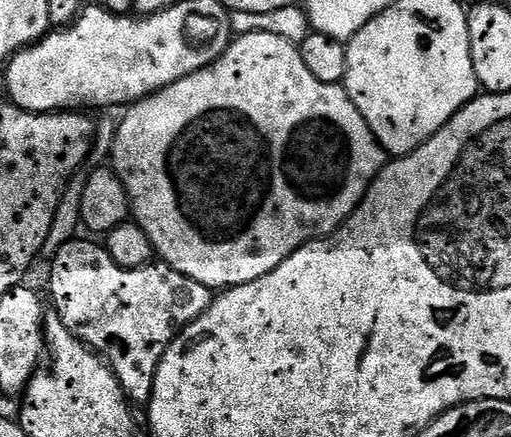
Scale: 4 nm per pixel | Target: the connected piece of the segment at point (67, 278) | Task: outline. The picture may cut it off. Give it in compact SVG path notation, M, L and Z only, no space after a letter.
M71 239L60 247L50 264L50 293L54 296L54 305L62 316L65 328L76 331L91 349L97 351L114 370L116 379L122 384L127 398L131 402L149 402L154 395L154 376L158 364L164 359L166 348L173 343L183 329L214 302L215 294L204 283L196 283L188 275L176 271L165 263L151 263L141 269L120 267L101 244Z

